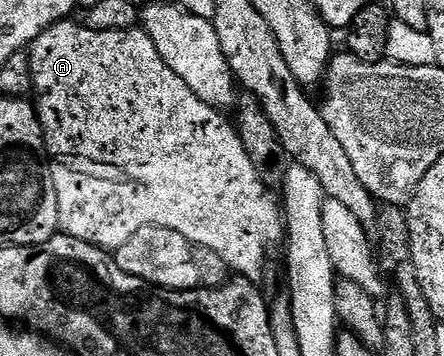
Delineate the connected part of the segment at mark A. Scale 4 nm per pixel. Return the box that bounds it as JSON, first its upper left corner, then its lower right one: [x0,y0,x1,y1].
[30,20,286,280]

